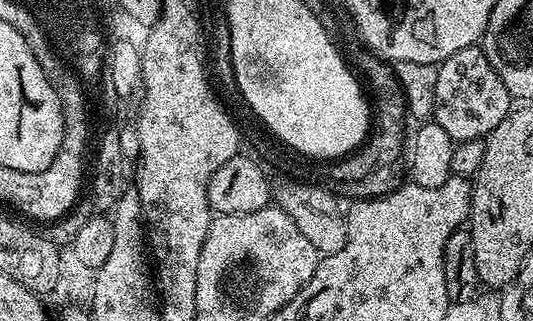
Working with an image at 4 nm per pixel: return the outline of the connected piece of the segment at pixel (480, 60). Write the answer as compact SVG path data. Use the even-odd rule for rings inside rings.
M476 45L466 47L457 53L453 53L449 58L444 59L438 64L439 72L437 73L437 101L435 102L434 122L449 133L449 137L456 141L464 139L483 139L490 135L497 125L507 116L508 111L513 107L513 96L505 89L501 77L493 69L489 57L484 53L482 46Z

